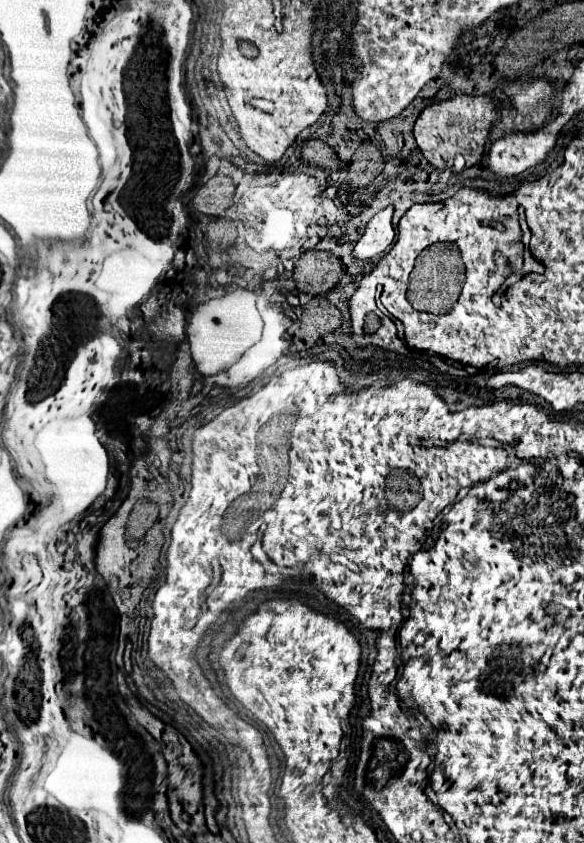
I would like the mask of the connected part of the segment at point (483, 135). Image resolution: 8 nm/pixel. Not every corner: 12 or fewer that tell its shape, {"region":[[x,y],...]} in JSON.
{"region":[[457,95],[425,107],[413,135],[437,171],[483,157],[491,97]]}

